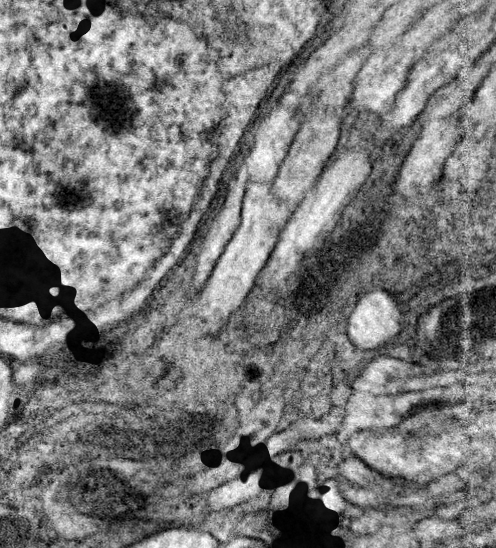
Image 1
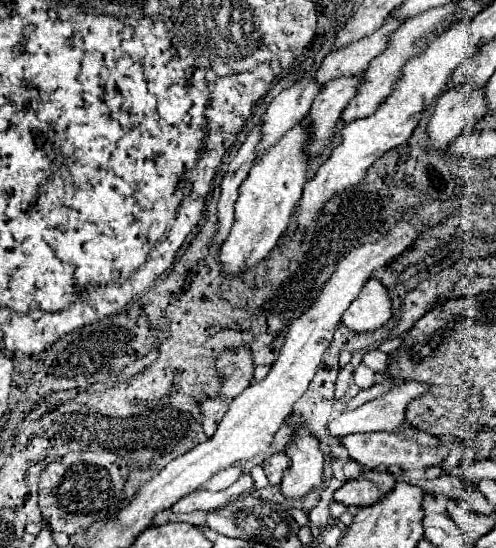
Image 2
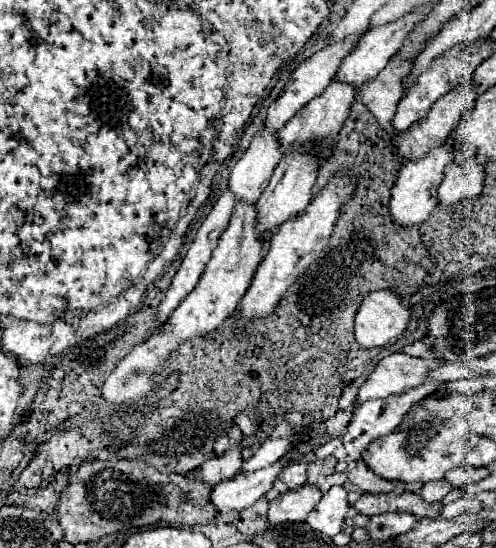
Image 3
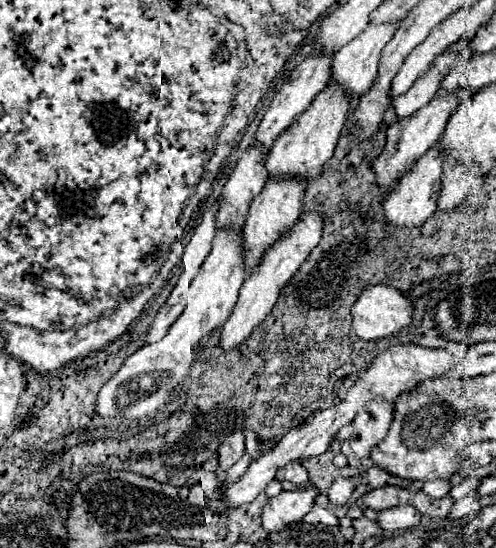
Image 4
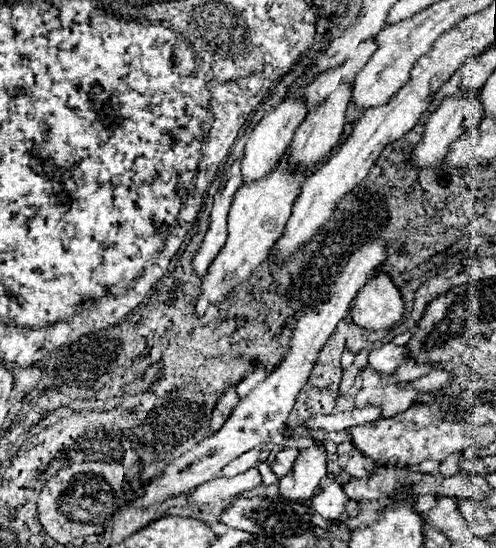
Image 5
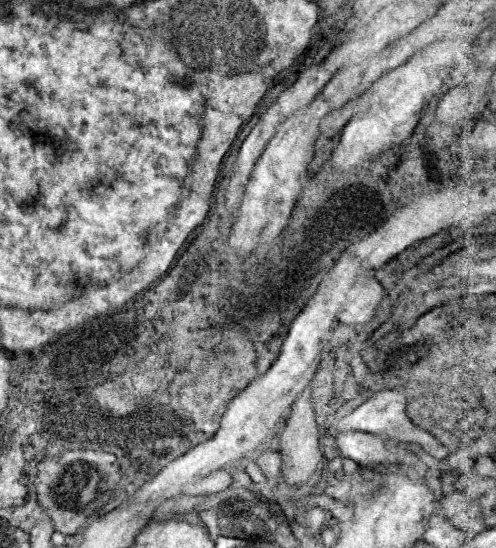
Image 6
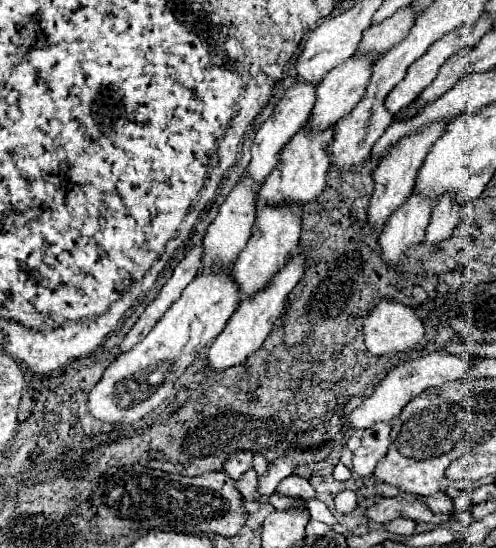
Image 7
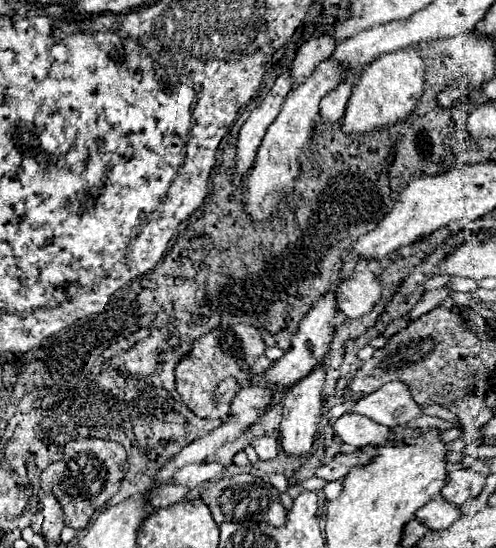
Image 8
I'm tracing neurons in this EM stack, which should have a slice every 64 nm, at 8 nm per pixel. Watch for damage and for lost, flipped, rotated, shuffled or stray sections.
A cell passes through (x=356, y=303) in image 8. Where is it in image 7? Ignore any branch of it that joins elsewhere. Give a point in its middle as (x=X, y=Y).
(x=390, y=329)

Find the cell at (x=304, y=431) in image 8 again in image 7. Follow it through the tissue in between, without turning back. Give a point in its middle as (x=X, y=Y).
(x=282, y=531)

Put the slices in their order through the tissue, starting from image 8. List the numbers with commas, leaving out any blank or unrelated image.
8, 6, 2, 5, 1, 3, 4, 7

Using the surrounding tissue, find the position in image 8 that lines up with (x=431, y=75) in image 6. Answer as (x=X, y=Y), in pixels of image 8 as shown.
(x=427, y=64)

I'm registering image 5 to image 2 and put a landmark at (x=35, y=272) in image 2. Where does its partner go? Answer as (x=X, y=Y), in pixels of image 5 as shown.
(x=31, y=280)

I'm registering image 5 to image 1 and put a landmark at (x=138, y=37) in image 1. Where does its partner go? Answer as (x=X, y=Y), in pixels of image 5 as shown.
(x=133, y=40)

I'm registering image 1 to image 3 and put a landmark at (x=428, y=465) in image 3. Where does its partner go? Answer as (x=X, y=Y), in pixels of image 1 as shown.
(x=429, y=467)

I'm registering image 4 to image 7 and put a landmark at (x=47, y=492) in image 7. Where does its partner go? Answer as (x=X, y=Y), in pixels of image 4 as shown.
(x=41, y=497)

